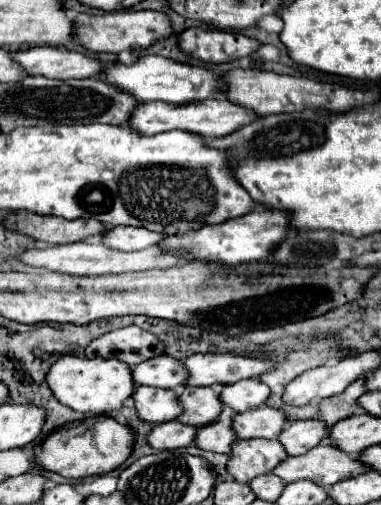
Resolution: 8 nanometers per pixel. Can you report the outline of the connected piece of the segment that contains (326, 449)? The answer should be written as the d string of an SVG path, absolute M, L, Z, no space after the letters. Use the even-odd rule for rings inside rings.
M321 443L305 455L289 457L281 465L277 465L273 473L277 473L285 483L311 479L317 485L325 487L365 473L365 465L361 465L359 457L353 457L335 445Z

